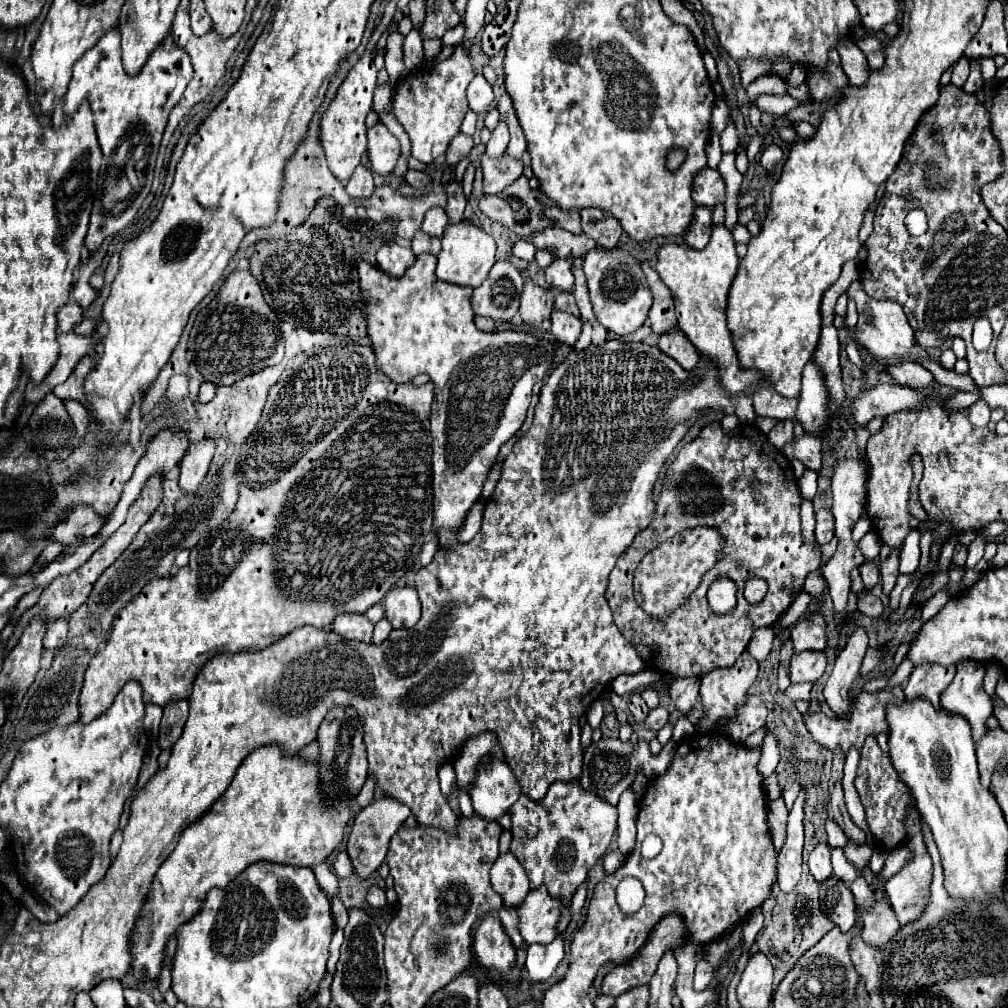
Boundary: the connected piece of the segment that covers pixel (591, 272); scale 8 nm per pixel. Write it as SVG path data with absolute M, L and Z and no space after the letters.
M619 248L591 250L583 258L583 270L587 276L593 312L601 326L605 326L613 334L625 336L635 332L647 320L647 312L653 300L651 300L651 292L647 290L645 274L633 256L629 256Z

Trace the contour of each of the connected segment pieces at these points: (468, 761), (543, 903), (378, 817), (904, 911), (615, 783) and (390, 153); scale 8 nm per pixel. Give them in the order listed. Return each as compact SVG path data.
M483 732L479 736L471 738L463 746L463 750L459 752L459 756L455 758L455 764L453 764L453 770L457 774L457 786L461 790L465 790L465 792L471 790L471 782L475 780L479 762L485 756L491 756L497 744L499 744L499 740L497 740L495 732Z
M539 886L535 890L529 890L525 902L519 906L519 930L521 930L521 936L527 944L549 944L557 938L557 924L563 916L563 902L559 898L553 898L545 886Z
M381 798L381 800L371 802L367 808L363 808L355 816L353 828L351 828L351 834L349 834L349 840L347 840L347 854L353 862L355 872L361 878L371 876L383 864L391 836L401 828L401 824L405 822L405 818L409 814L411 814L411 810L407 810L407 806L403 806L403 804L399 804L391 798Z
M909 802L909 806L907 806L907 814L905 814L903 826L905 826L905 832L907 832L903 846L911 852L911 858L895 876L889 878L889 882L885 884L885 890L889 894L889 902L891 902L893 910L895 910L895 916L899 920L899 924L907 926L907 924L915 922L917 918L921 918L925 908L927 908L927 904L929 904L929 886L931 886L931 878L933 878L933 864L931 864L931 856L929 856L927 844L923 840L921 816L919 816L919 812L917 812L913 802Z
M601 738L597 744L591 744L587 748L587 752L583 754L583 774L581 774L579 784L583 786L583 790L587 790L587 792L607 800L609 804L617 806L621 792L625 792L635 778L637 764L645 764L645 776L647 778L657 778L671 764L675 750L677 750L677 742L673 738L661 748L661 752L657 756L651 756L649 744L645 740L639 740L637 746L631 746L631 742L621 742L619 738Z
M381 122L367 130L367 156L371 170L381 176L391 174L399 160L399 142Z

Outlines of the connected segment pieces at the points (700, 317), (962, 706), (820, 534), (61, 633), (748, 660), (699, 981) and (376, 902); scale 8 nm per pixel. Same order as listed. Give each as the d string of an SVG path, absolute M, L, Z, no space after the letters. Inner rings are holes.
M713 226L711 240L705 250L697 252L691 250L685 244L667 244L659 250L657 260L657 272L663 280L663 284L671 290L675 298L675 310L679 328L685 332L685 336L691 340L691 344L711 362L715 362L719 370L719 384L727 394L747 394L753 400L757 416L769 416L779 420L791 420L794 424L794 435L801 437L804 434L801 422L797 420L797 398L785 398L781 396L769 380L759 370L743 370L739 366L739 358L735 354L733 342L731 342L731 330L727 328L727 294L729 288L737 276L739 256L735 252L733 236L725 226ZM765 380L765 382L763 382Z
M963 660L957 664L957 674L941 694L941 706L953 714L965 718L973 728L973 740L979 742L987 734L987 720L993 716L995 702L983 690L985 666L975 660Z
M819 510L815 514L817 518L817 528L815 528L815 536L819 544L827 544L831 542L831 538L835 536L835 526L833 526L833 518L829 510Z
M65 618L51 620L47 624L47 632L43 636L43 646L47 650L57 650L59 646L65 644L65 636L67 636L67 620Z
M743 652L731 668L719 668L719 670L713 670L701 678L699 694L703 698L705 716L702 716L700 722L695 726L696 733L699 733L699 725L700 733L706 733L713 728L718 719L723 718L727 722L733 722L737 718L735 710L747 700L747 692L757 678L757 670L759 670L759 664L755 662L755 658L751 658L747 652Z
M701 958L699 962L697 962L697 966L695 966L695 978L693 978L693 988L695 990L705 990L707 986L709 986L709 982L711 982L711 976L713 976L713 966L705 960L705 958Z
M373 884L373 886L367 890L367 902L369 902L371 906L375 906L375 908L383 908L383 906L387 904L383 888L379 888L377 884Z

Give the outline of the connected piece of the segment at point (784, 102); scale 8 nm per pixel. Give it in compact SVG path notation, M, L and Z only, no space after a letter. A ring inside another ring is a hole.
M789 94L785 96L759 96L755 100L755 106L761 110L761 114L773 114L773 116L783 116L791 108L795 108L799 102L791 98Z

